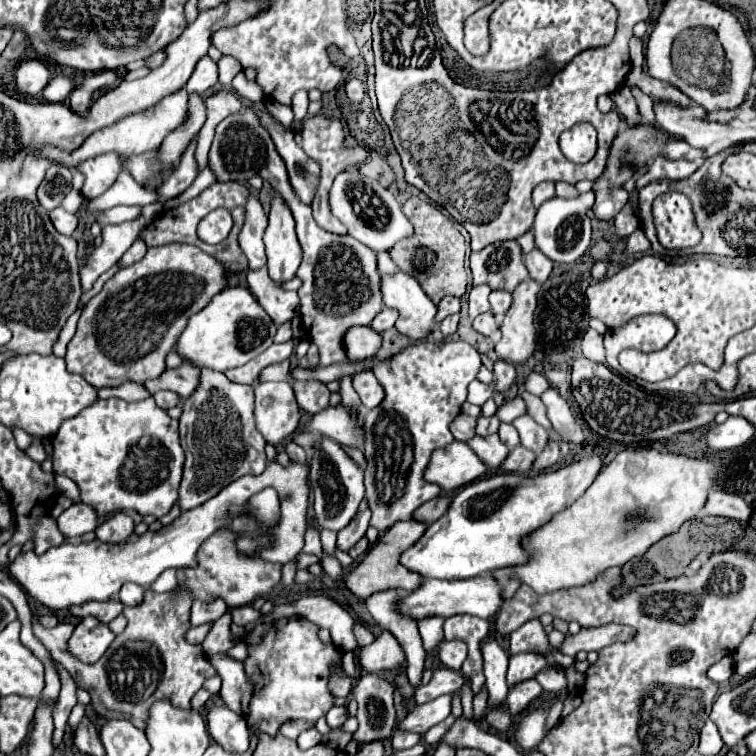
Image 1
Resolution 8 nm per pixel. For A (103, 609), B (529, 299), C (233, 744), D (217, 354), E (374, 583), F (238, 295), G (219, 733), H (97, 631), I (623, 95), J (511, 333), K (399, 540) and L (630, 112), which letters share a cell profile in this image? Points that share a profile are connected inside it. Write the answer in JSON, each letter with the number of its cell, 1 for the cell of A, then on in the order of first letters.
{"A":1,"B":2,"C":3,"D":4,"E":5,"F":4,"G":3,"H":6,"I":7,"J":2,"K":5,"L":7}

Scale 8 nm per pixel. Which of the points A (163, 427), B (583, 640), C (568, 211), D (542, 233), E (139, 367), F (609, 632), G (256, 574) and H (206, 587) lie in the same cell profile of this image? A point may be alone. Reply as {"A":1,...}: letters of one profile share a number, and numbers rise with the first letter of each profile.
{"A":1,"B":2,"C":3,"D":3,"E":4,"F":2,"G":5,"H":5}

